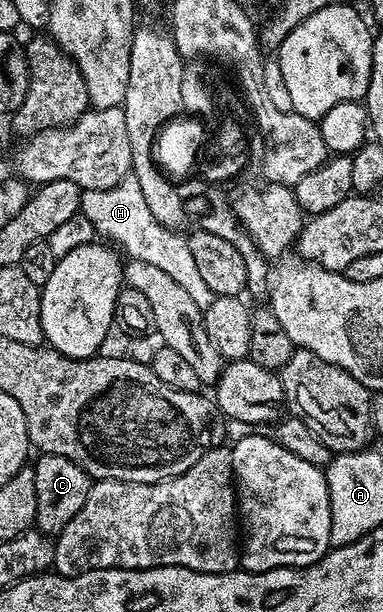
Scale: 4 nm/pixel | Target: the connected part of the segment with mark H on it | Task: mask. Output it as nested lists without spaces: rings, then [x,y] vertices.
[[[129,173],[112,188],[83,190],[80,210],[90,220],[99,236],[113,241],[131,260],[150,263],[160,268],[186,290],[200,309],[206,310],[212,305],[215,293],[203,281],[194,259],[191,258],[187,236],[158,223],[143,198],[142,187],[136,176]]]

